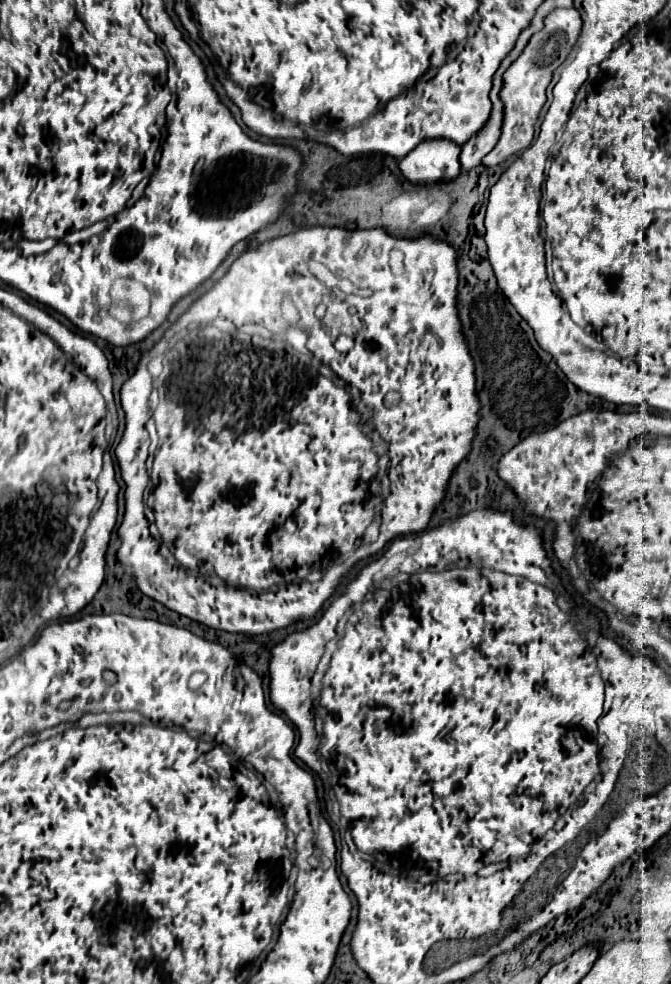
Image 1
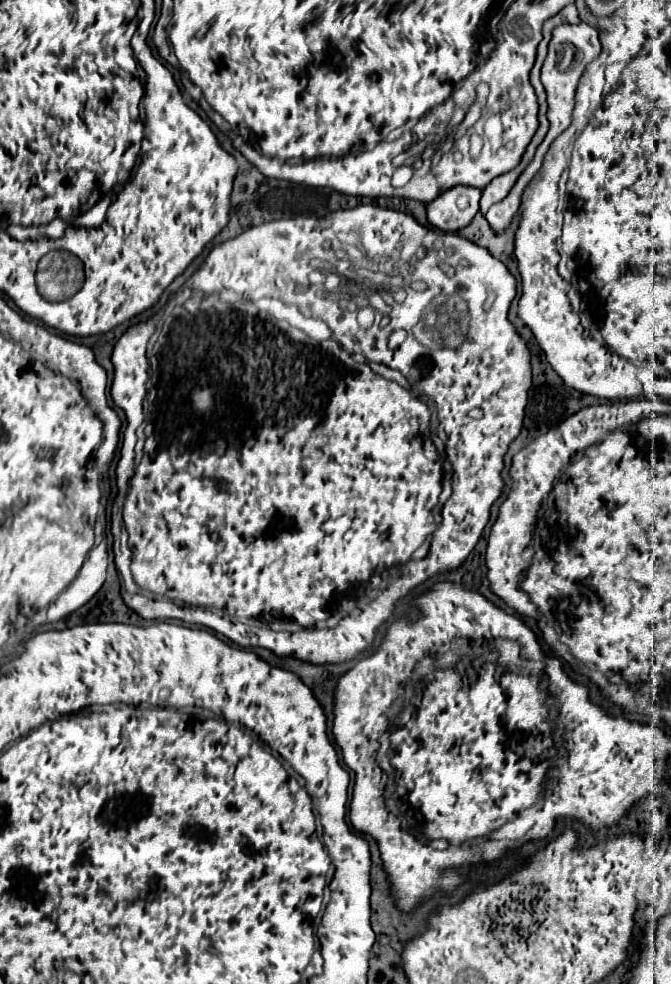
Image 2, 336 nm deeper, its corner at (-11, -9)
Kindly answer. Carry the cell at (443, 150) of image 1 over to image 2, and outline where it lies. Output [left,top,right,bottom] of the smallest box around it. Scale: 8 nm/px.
[428,187,480,231]

